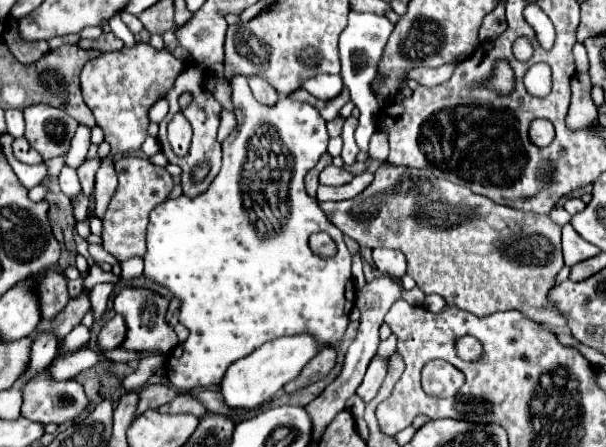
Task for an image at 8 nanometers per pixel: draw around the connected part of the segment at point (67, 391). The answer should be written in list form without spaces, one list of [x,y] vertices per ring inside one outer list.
[[[45,367],[41,373],[37,373],[33,379],[29,379],[23,387],[23,405],[21,405],[21,415],[31,419],[31,421],[39,421],[43,425],[47,423],[65,423],[69,419],[75,419],[79,413],[83,413],[83,409],[87,407],[87,395],[83,391],[83,385],[77,383],[75,379],[67,379],[67,381],[55,381],[49,375],[49,367]]]

